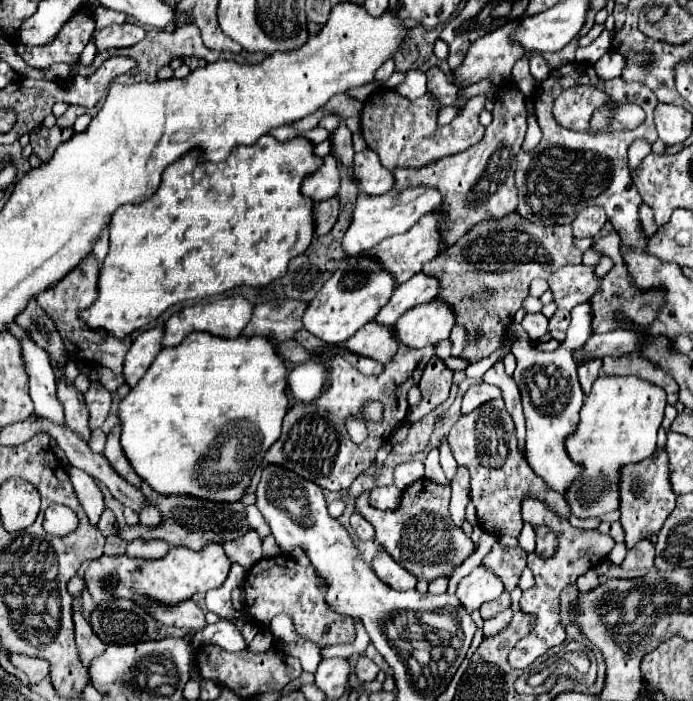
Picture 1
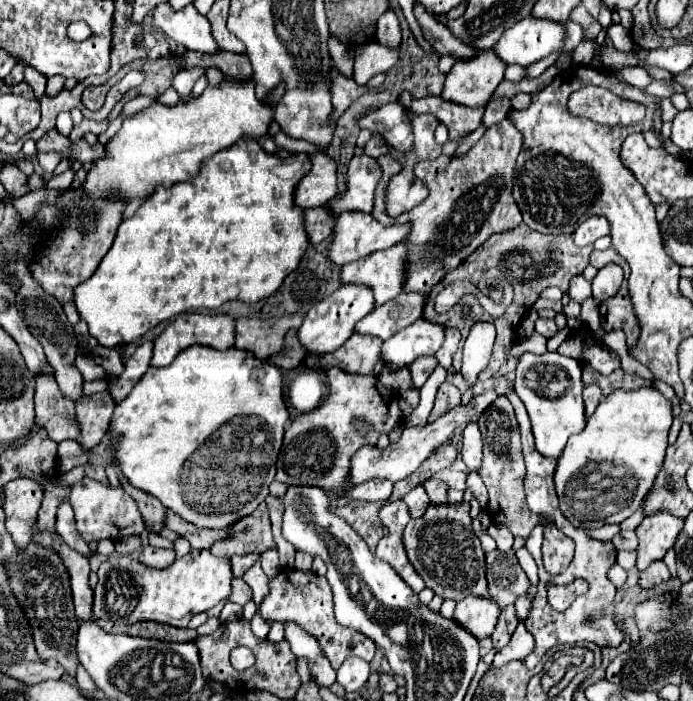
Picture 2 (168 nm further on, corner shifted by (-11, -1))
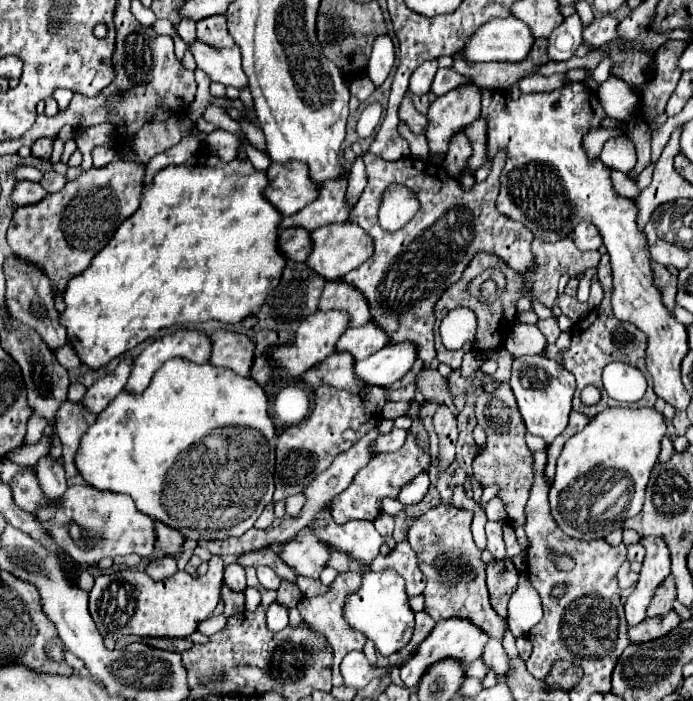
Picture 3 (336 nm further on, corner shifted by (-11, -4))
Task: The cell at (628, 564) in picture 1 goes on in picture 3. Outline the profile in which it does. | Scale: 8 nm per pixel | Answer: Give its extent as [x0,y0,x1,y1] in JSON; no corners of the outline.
[648,576,676,618]

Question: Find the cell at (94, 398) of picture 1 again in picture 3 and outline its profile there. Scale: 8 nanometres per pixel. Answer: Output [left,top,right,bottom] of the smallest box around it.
[54,402,96,478]

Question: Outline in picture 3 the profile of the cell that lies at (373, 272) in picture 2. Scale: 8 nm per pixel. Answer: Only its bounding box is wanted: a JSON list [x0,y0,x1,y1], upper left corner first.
[318,280,370,328]

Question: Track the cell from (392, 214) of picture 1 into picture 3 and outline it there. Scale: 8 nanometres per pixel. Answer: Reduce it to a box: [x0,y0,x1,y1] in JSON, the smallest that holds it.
[306,224,374,280]

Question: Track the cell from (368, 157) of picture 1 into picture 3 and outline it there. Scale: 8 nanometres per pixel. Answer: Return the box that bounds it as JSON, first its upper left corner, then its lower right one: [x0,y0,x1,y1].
[280,176,350,230]

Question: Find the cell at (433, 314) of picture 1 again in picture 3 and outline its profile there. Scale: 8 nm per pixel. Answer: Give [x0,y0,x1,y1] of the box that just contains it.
[354,342,416,386]

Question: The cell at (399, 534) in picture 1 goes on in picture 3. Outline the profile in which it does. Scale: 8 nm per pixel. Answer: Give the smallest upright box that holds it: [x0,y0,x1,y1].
[408,504,506,638]

